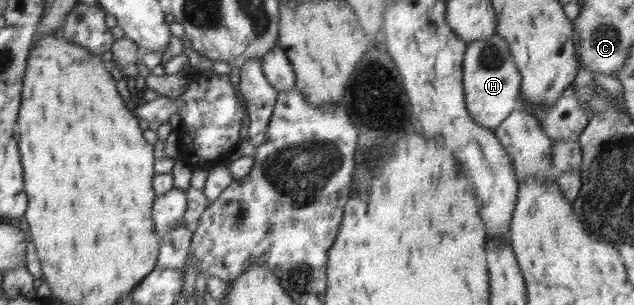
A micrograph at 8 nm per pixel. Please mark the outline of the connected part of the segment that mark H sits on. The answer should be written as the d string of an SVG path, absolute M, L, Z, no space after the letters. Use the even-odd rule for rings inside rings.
M495 34L487 38L471 41L466 46L462 64L462 83L465 103L471 119L481 127L489 127L493 134L497 126L520 107L521 73L517 69L509 43Z

